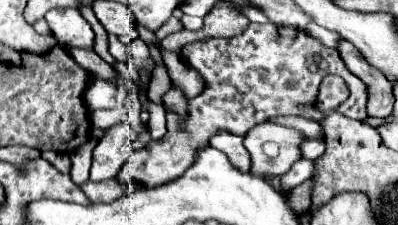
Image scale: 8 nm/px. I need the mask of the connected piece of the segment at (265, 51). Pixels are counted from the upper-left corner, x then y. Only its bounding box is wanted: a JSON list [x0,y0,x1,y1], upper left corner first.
[118,23,366,187]

